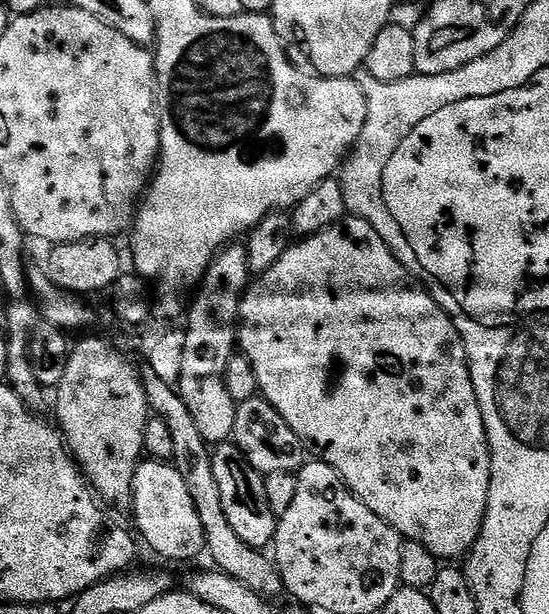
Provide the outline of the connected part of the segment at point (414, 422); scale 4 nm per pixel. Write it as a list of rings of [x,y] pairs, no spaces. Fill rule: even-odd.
[[[347,215],[339,224],[291,243],[287,252],[280,254],[278,261],[261,273],[242,296],[238,307],[236,344],[241,355],[252,362],[252,370],[256,370],[256,382],[262,399],[273,406],[288,426],[292,426],[292,434],[300,438],[304,447],[338,472],[338,477],[347,488],[356,498],[360,498],[360,502],[364,502],[364,506],[368,506],[368,510],[372,510],[372,514],[376,514],[376,518],[388,522],[388,526],[401,534],[403,540],[420,542],[420,546],[437,556],[439,561],[458,562],[469,553],[480,534],[488,506],[490,444],[486,441],[484,414],[472,386],[466,347],[450,315],[394,257],[384,238],[380,238],[368,222],[358,216]]]

